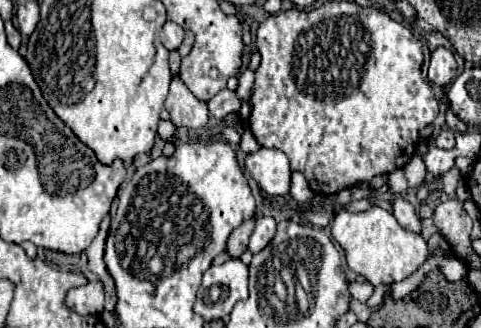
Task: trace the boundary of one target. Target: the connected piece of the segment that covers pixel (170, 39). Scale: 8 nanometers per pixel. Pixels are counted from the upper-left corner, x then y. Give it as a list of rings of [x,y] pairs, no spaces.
[[[167,20],[165,26],[163,26],[163,30],[161,30],[161,42],[163,42],[163,46],[167,50],[179,48],[181,42],[183,42],[183,28],[179,24]]]

